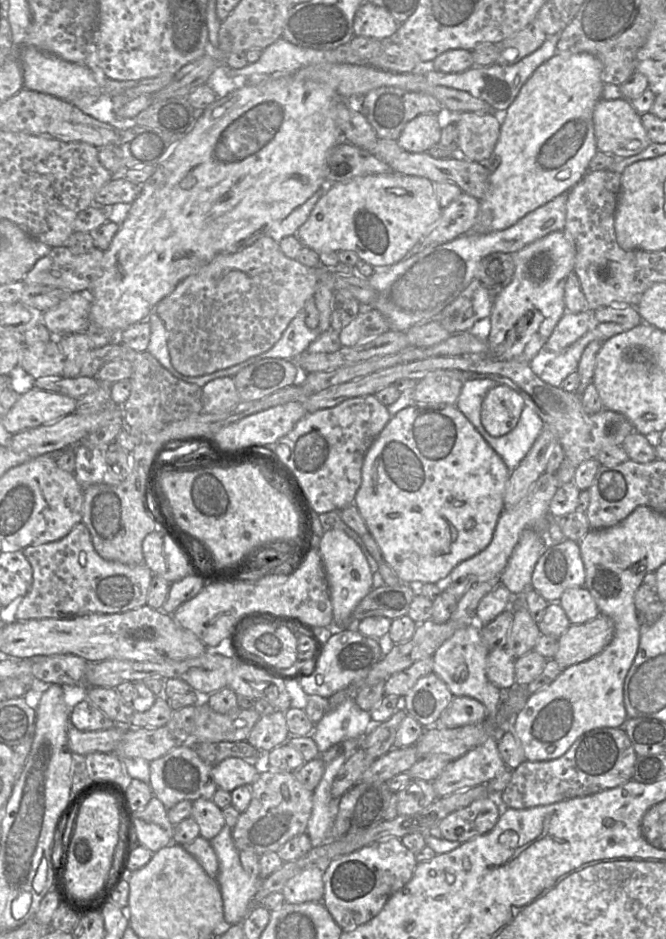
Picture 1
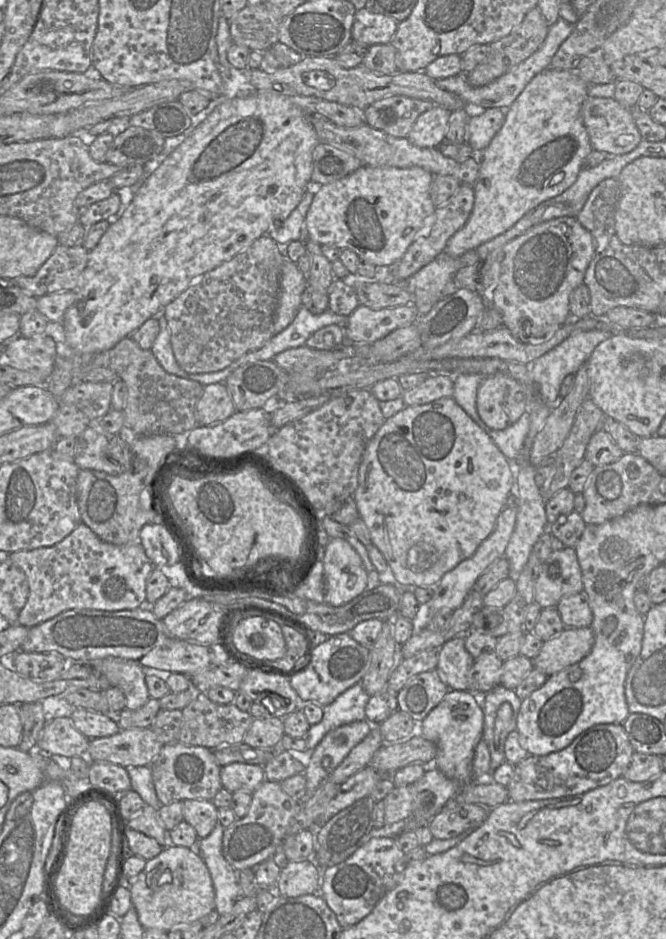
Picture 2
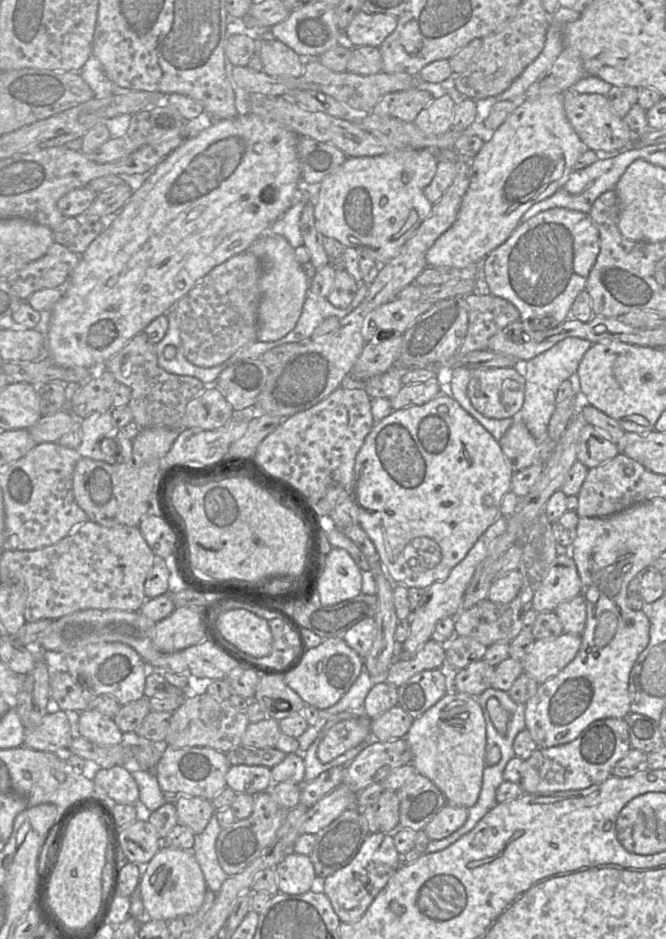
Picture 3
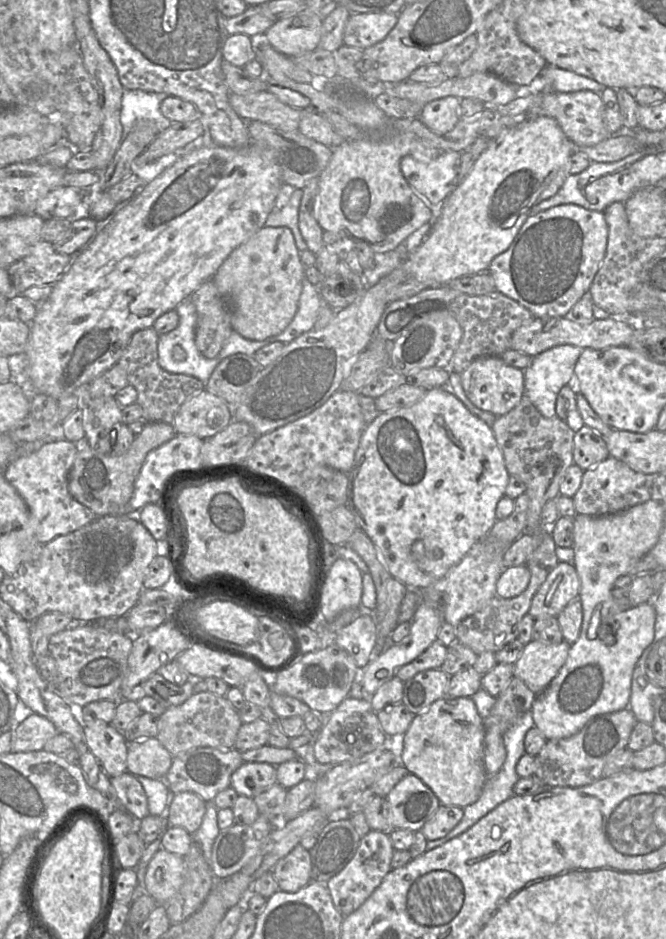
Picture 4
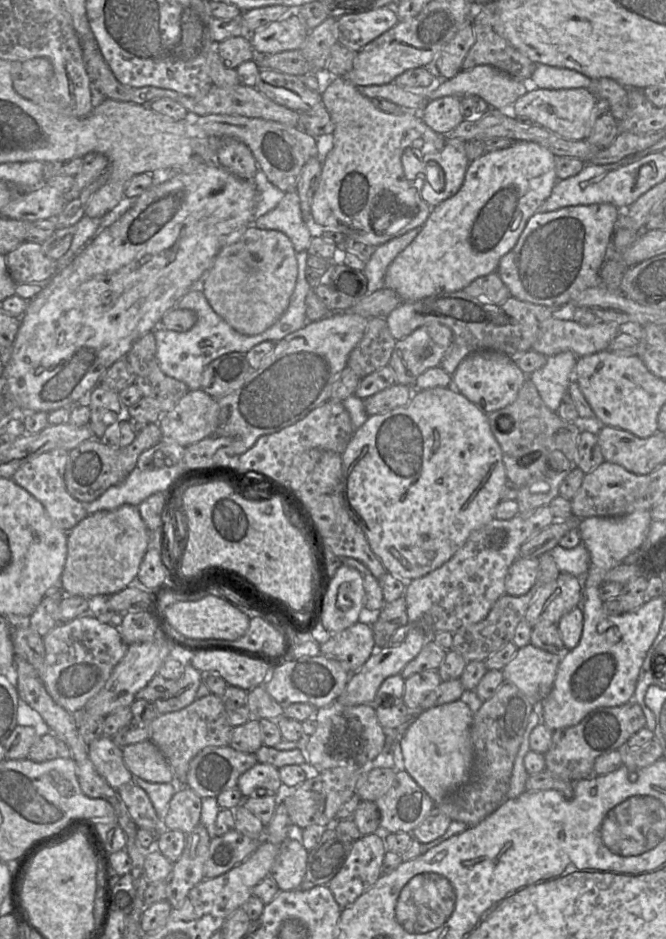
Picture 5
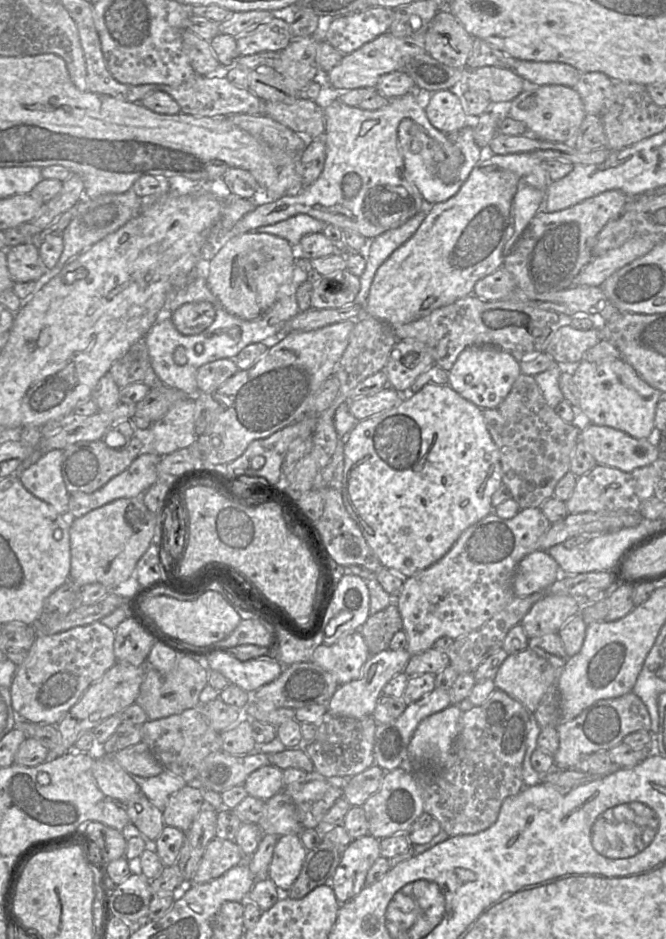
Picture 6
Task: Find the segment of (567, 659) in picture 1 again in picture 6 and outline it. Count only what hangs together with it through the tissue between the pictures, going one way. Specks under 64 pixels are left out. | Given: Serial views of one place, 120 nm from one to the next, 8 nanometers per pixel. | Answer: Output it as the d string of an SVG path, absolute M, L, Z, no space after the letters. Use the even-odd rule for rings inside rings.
M527 648L510 654L500 666L493 680L498 689L520 701L530 713L533 713L550 686L557 685L558 672L547 659Z

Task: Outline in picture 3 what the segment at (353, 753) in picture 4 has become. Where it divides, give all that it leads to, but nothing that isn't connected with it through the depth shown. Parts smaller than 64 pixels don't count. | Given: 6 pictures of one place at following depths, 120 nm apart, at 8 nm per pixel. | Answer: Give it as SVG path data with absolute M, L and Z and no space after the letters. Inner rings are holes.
M354 717L334 725L318 746L317 756L323 763L337 758L347 750L366 742L370 736L371 721Z

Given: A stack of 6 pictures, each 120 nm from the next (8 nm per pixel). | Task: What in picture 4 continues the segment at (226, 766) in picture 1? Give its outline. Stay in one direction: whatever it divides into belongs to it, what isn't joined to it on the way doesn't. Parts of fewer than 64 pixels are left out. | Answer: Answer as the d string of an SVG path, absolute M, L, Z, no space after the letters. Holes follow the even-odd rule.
M244 762L230 778L230 787L238 796L252 798L275 783L277 783L276 766L269 763Z

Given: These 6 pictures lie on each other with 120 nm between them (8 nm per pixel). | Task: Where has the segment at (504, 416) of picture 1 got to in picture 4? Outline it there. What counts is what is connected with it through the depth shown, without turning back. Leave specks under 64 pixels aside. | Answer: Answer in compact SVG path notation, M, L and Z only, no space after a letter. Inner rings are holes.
M500 356L477 358L461 373L465 395L477 408L496 417L512 410L524 395L524 371L507 365Z

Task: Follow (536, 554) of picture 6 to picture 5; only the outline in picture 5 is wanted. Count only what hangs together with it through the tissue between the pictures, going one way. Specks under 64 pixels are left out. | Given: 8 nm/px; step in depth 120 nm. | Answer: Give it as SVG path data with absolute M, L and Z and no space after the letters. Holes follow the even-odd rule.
M518 557L510 566L505 578L506 594L522 596L533 587L539 570L539 558Z

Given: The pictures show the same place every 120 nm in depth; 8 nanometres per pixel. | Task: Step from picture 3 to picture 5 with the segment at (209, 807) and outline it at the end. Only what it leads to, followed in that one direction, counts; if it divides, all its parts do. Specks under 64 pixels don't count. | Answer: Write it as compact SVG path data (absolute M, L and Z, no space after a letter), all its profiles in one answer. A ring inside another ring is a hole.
M178 786L172 796L165 818L163 829L179 830L190 833L200 824L202 798L187 786Z

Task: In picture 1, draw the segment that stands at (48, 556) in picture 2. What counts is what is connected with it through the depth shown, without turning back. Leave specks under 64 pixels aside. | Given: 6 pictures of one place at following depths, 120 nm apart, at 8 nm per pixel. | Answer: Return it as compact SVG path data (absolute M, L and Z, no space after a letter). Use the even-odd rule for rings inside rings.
M82 522L76 524L60 540L29 546L22 552L32 566L33 577L29 592L13 606L17 608L14 615L18 621L74 618L93 613L115 614L147 605L148 589L153 573L145 562L137 566L128 566L120 562L104 560L96 552L90 532Z

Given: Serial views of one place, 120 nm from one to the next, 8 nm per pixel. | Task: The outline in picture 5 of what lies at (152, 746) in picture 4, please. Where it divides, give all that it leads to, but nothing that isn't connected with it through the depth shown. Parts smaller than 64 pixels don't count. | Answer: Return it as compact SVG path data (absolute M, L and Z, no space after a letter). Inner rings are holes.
M151 740L130 744L122 750L123 761L133 776L151 783L174 781L168 761Z

